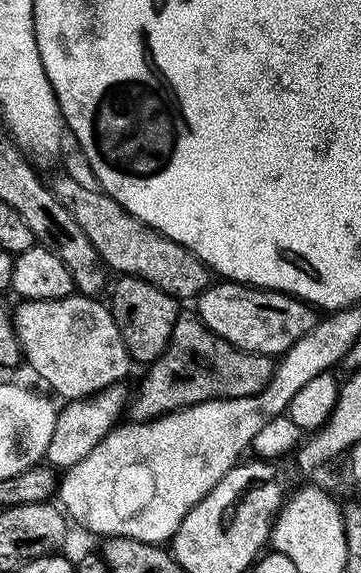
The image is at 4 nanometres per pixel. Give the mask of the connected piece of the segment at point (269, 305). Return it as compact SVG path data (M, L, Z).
M232 282L210 283L197 297L195 312L209 329L219 334L219 338L242 348L244 352L258 352L261 356L274 358L293 347L299 338L315 327L319 319L312 304L296 300L285 292L271 292L267 288L251 288L247 284Z

